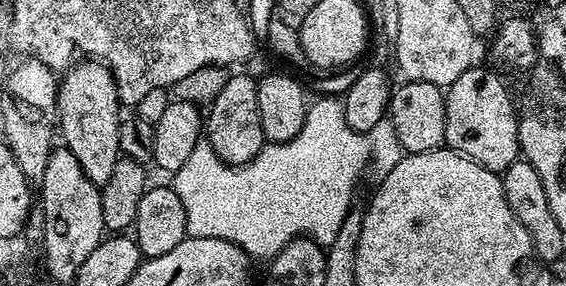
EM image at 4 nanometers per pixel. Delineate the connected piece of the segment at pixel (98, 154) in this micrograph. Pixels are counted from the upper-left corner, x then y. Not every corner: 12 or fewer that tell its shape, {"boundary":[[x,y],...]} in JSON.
{"boundary":[[103,62],[56,92],[58,134],[95,186],[122,157],[122,103]]}

